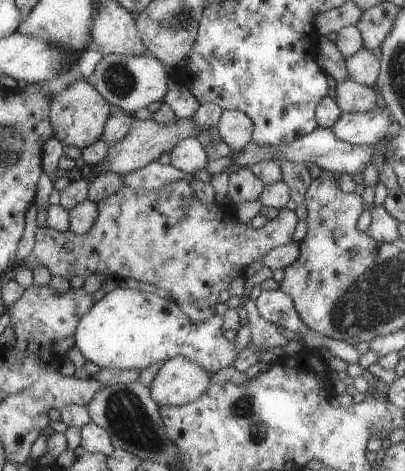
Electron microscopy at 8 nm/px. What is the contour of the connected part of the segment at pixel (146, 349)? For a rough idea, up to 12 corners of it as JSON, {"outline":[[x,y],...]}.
{"outline":[[115,287],[77,325],[99,368],[182,356],[230,366],[222,315],[193,322],[170,298]]}

